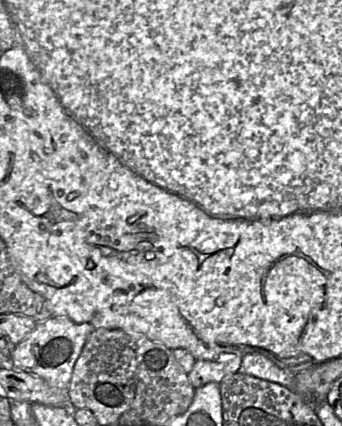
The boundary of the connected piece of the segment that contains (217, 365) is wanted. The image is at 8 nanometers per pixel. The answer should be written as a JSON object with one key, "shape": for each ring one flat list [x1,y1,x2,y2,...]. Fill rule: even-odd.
{"shape":[[227,355,219,360,197,359,192,370,187,374,194,388,199,388,209,382,220,382,227,376,239,372,242,357]]}

